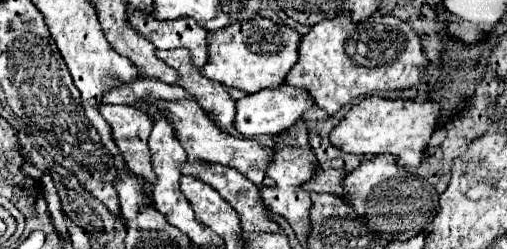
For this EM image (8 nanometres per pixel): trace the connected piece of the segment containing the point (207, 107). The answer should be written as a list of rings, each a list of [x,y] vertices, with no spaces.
[[[187,48],[177,50],[157,50],[167,66],[175,68],[179,74],[179,84],[201,104],[201,108],[217,120],[219,128],[231,128],[235,122],[235,100],[229,96],[227,88],[219,82],[203,78],[203,74],[193,66],[191,52]]]

